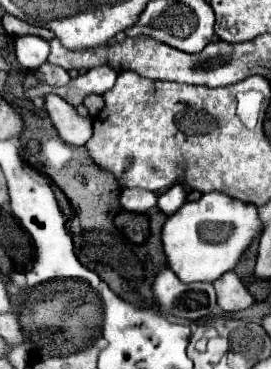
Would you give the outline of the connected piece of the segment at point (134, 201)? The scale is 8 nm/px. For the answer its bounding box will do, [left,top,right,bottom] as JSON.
[120,189,158,213]

